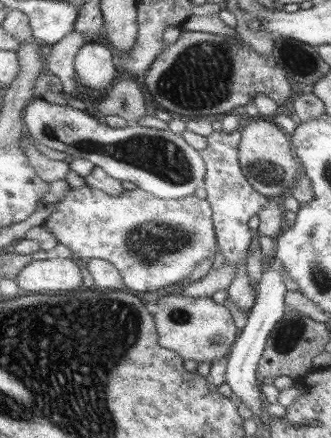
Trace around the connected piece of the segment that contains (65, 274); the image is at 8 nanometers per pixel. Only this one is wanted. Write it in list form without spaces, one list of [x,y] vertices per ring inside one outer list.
[[[55,257],[53,260],[33,261],[21,270],[16,282],[31,293],[71,291],[83,283],[83,275],[75,261]]]

